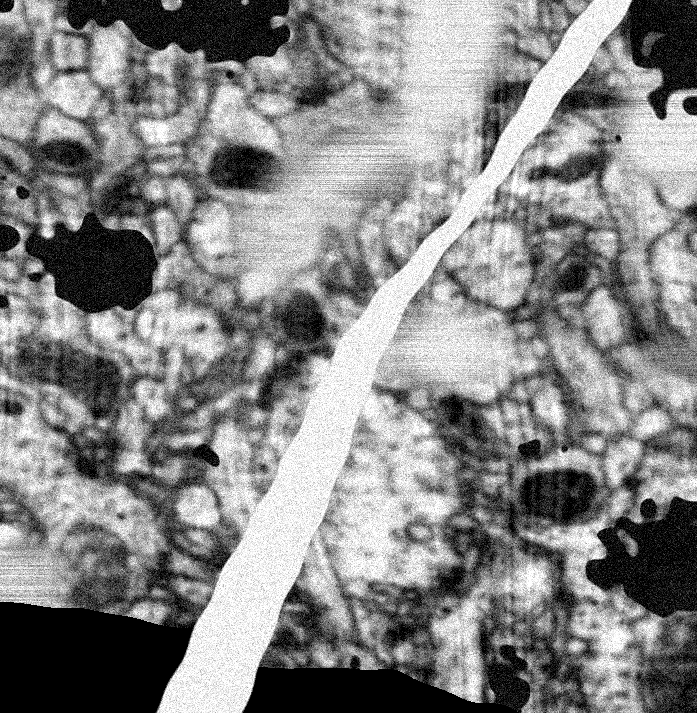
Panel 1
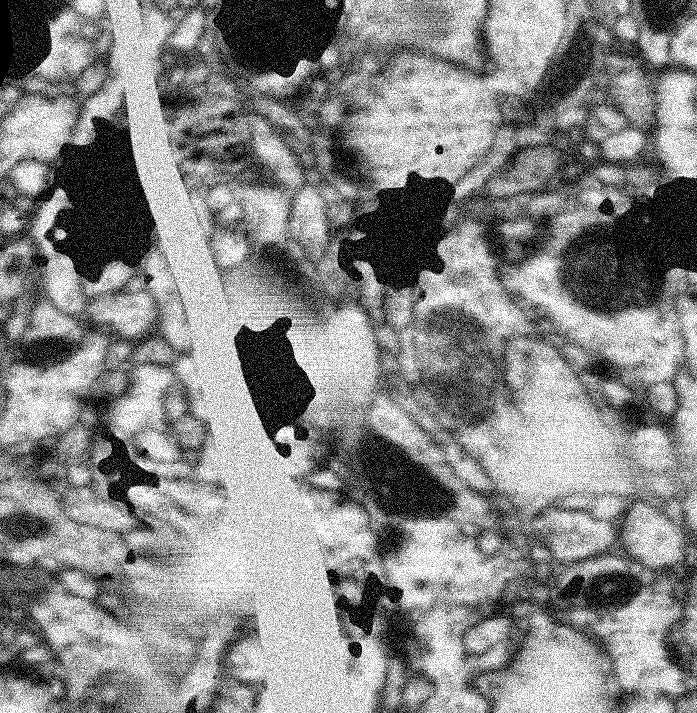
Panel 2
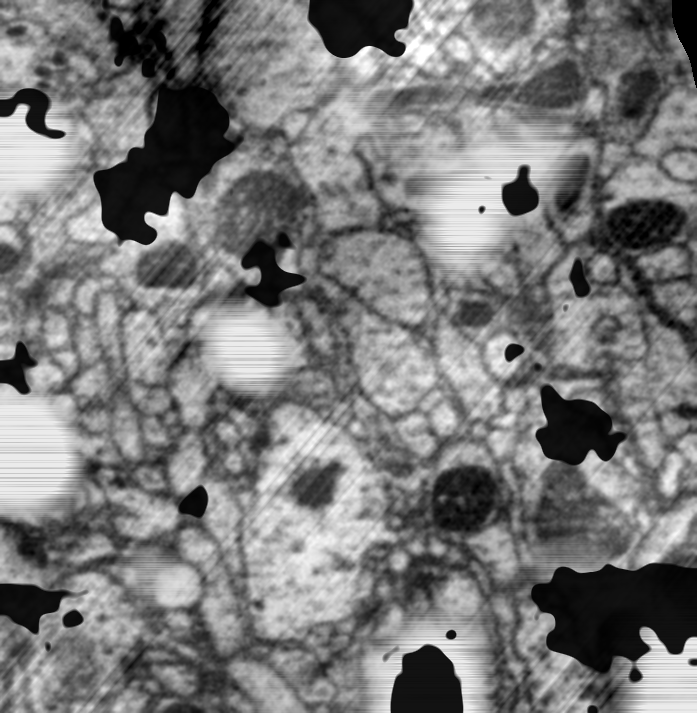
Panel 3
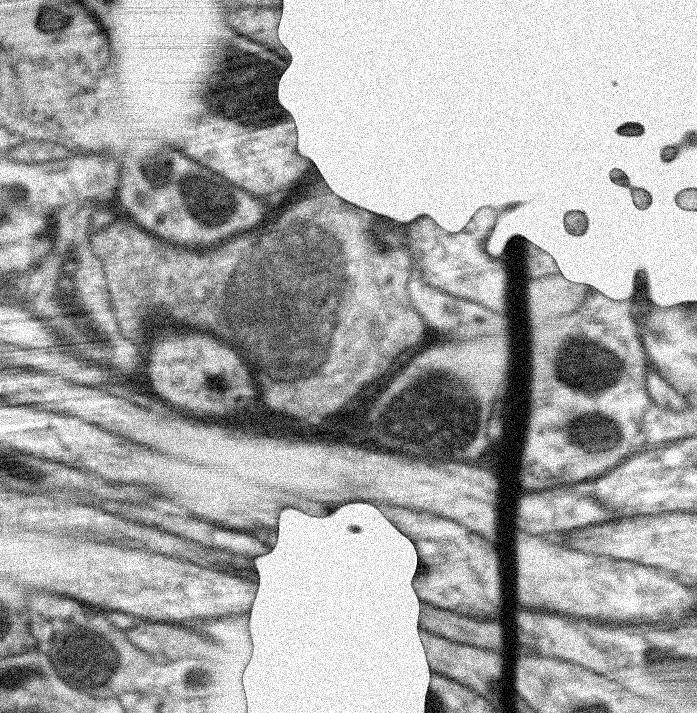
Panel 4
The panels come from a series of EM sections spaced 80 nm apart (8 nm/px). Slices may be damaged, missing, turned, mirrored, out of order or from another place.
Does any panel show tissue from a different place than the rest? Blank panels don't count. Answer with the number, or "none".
4

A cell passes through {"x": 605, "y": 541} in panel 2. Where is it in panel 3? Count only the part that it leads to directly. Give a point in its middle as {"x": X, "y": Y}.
{"x": 414, "y": 429}

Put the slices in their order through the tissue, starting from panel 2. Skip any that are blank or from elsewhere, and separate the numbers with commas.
2, 1, 3

